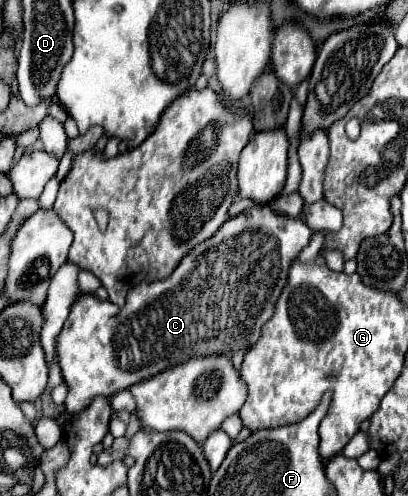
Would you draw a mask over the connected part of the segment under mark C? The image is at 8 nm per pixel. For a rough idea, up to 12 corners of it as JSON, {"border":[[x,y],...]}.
{"border":[[254,206],[56,338],[68,414],[250,350],[312,230]]}

